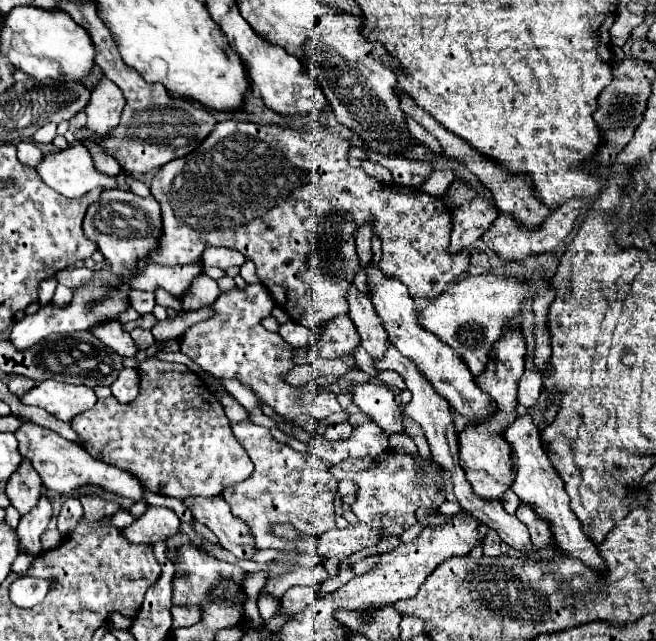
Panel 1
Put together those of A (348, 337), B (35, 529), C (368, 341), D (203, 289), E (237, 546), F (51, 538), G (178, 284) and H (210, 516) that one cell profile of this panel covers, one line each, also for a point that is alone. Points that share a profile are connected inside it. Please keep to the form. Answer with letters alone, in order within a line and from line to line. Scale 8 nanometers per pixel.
A
B
C
D
E H
F
G

